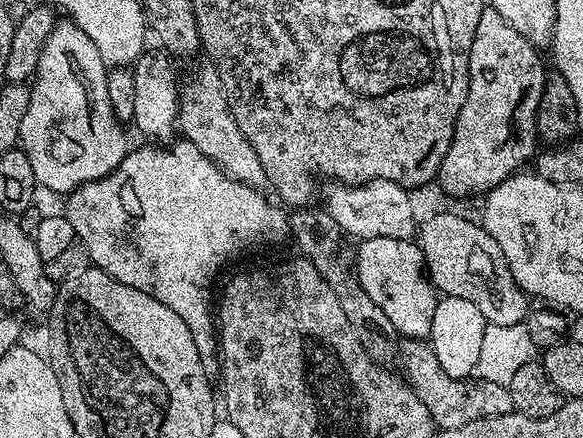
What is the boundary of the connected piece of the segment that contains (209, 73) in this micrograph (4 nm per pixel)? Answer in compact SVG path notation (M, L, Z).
M205 64L194 84L181 92L178 129L181 136L193 143L210 161L217 163L223 173L251 188L263 188L267 184L266 172L257 158L256 151L240 131L239 124L228 107L226 93L220 83L218 69Z

